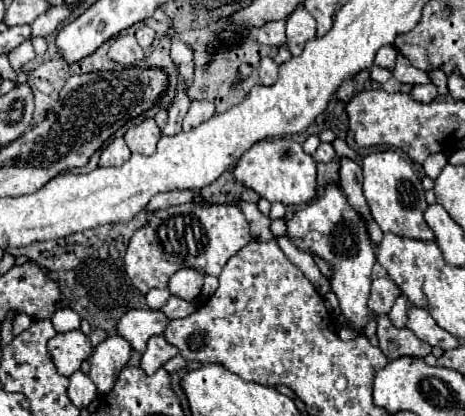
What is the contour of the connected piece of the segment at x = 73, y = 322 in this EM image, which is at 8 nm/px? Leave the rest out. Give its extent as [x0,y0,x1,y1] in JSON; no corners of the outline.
[51,309,81,333]

